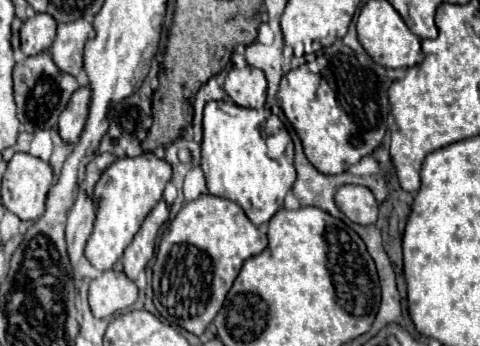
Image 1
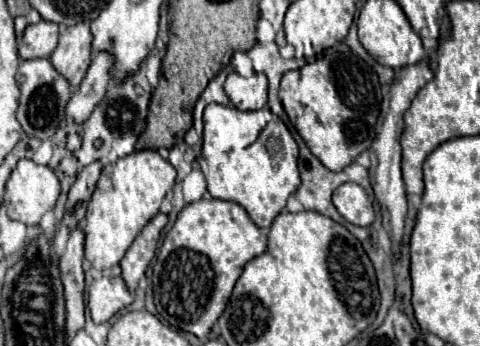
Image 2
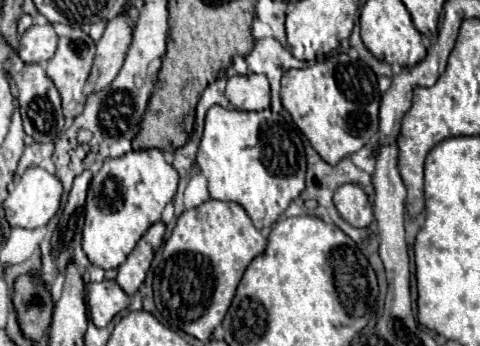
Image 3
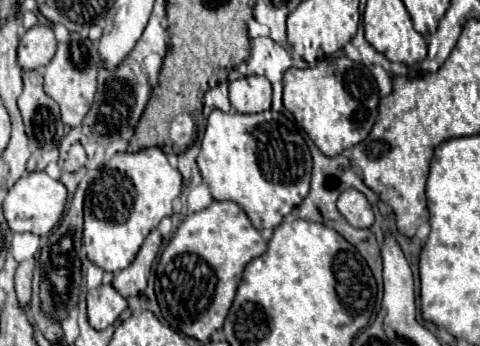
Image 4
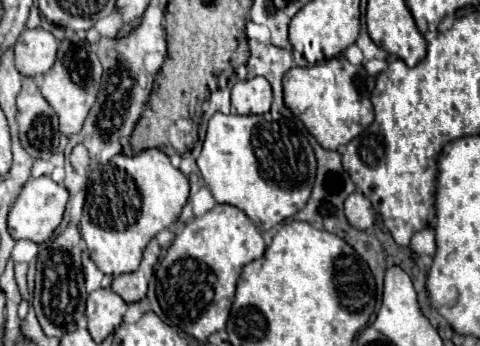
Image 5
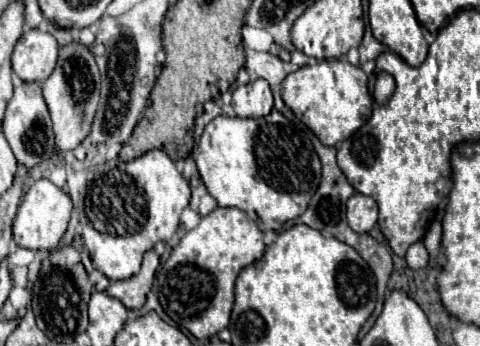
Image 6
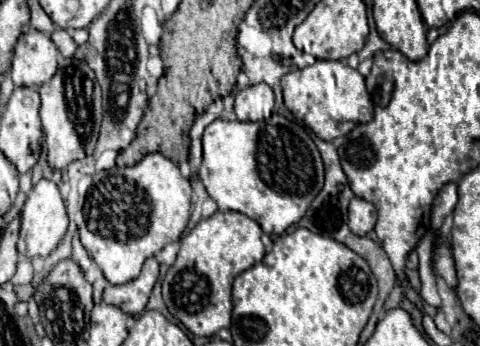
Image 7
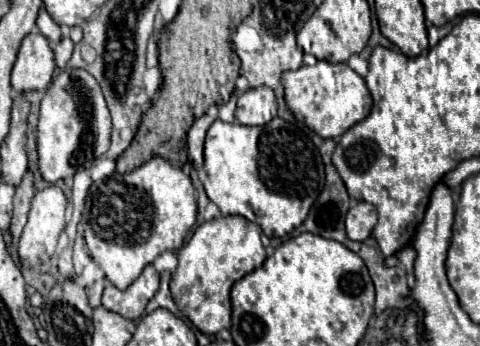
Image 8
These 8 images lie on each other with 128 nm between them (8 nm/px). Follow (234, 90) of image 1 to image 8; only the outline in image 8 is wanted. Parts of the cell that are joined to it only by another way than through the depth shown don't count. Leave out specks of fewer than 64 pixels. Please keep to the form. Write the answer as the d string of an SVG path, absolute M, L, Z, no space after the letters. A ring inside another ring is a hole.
M250 88L238 98L236 118L246 126L262 126L276 116L276 98L272 88Z

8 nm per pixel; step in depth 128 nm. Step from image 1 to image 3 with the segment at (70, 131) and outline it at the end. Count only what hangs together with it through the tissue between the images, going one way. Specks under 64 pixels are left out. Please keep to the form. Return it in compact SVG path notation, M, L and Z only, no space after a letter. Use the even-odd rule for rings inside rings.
M114 16L108 20L108 28L102 40L96 44L96 58L88 78L88 92L100 92L110 86L124 64L126 48L132 42L132 20L120 20Z

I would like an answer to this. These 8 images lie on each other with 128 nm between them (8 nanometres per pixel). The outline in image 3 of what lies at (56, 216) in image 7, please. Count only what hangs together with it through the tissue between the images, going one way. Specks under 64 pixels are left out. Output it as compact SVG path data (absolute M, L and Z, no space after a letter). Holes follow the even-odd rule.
M32 166L28 168L20 180L14 184L12 192L8 192L8 198L4 200L4 210L10 226L20 226L20 228L38 228L46 226L50 218L58 212L60 208L60 198L62 198L62 184L56 176L48 174L44 168Z

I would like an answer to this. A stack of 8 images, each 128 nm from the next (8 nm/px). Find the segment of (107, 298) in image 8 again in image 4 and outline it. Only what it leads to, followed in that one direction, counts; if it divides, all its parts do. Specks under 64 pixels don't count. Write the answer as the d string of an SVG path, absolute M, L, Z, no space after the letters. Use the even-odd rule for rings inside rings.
M154 228L154 230L148 234L148 238L144 240L142 248L138 250L134 262L132 262L128 268L116 272L112 286L114 286L124 298L138 296L138 294L142 294L142 292L146 290L146 280L148 280L152 262L154 262L156 256L158 256L160 244L162 244L162 236L160 236L160 232Z

